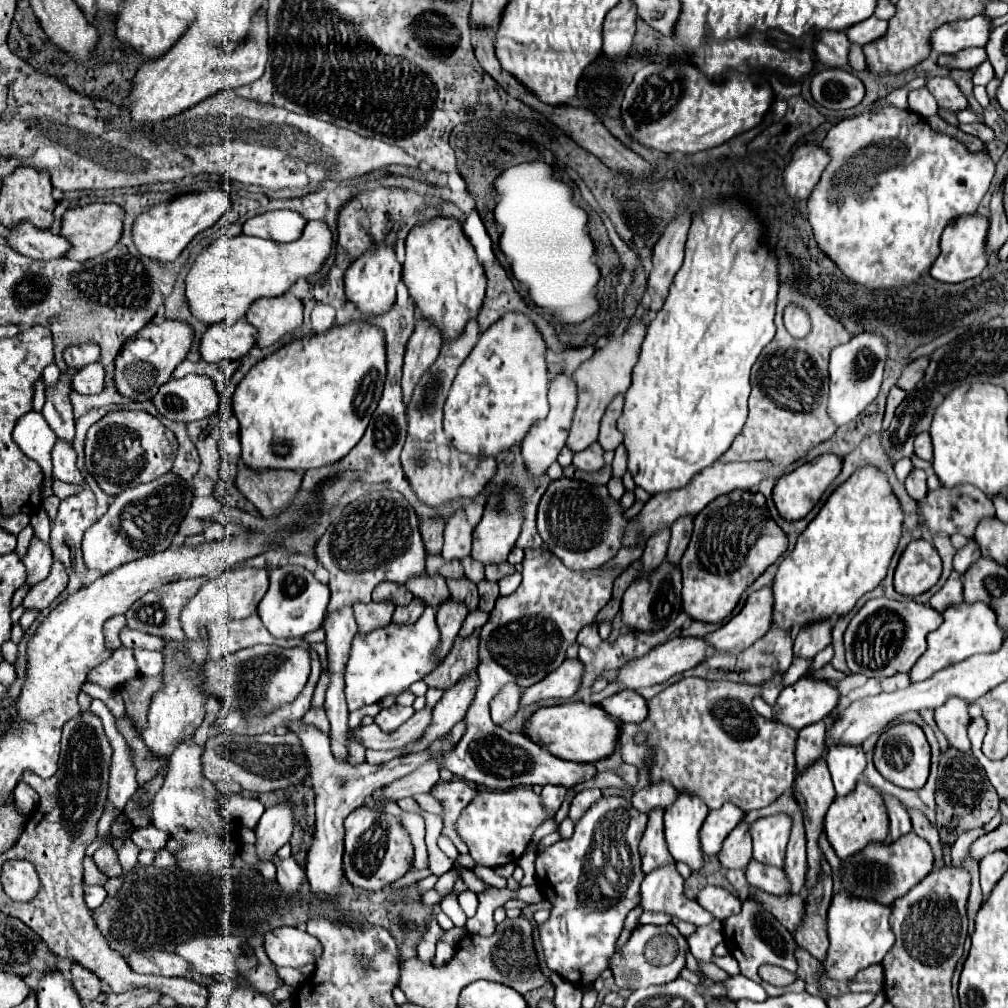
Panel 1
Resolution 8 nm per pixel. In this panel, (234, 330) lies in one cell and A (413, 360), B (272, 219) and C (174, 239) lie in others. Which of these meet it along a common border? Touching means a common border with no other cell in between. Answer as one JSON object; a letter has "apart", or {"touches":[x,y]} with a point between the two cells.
{"A":"apart","B":"apart","C":"apart"}

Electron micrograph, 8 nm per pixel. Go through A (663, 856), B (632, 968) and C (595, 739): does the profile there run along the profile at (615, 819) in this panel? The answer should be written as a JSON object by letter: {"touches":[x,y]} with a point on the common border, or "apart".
{"A":{"touches":[638,846]},"B":{"touches":[611,957]},"C":"apart"}

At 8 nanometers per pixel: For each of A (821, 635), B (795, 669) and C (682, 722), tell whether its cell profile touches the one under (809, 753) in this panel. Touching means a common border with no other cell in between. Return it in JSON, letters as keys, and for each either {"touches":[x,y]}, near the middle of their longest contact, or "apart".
{"A":"apart","B":"apart","C":{"touches":[794,752]}}

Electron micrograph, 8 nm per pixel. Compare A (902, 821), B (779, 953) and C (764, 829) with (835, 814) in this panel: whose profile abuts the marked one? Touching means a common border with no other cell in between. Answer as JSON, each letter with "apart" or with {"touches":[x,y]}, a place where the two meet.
{"A":{"touches":[887,813]},"B":"apart","C":"apart"}

